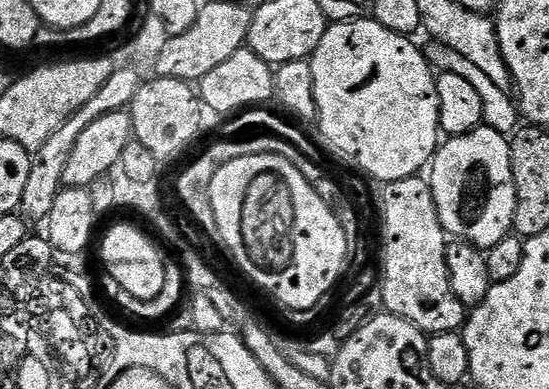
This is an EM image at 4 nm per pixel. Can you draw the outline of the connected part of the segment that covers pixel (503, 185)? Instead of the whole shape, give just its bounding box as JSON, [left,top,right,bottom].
[429,125,517,248]

